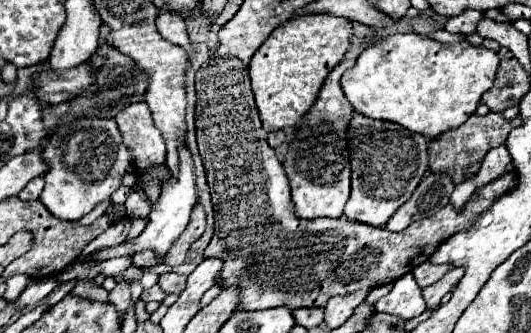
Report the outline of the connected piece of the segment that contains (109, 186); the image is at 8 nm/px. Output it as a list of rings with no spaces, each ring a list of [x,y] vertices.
[[[78,118],[68,126],[58,126],[58,130],[48,136],[40,150],[44,154],[44,162],[48,162],[48,174],[44,174],[46,186],[40,194],[40,202],[56,218],[70,222],[76,222],[84,214],[92,212],[100,202],[110,200],[112,194],[122,186],[122,176],[132,168],[132,158],[128,158],[128,150],[124,150],[124,142],[120,142],[120,130],[114,118]]]

